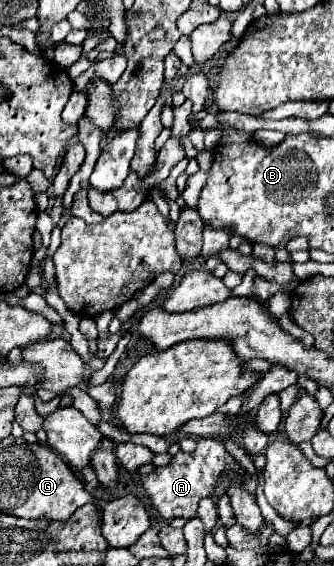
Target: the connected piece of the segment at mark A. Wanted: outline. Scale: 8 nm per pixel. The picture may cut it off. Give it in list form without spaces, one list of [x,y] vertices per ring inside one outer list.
[[[199,440],[197,450],[193,454],[179,452],[173,456],[173,462],[165,468],[157,468],[153,474],[143,476],[143,486],[153,502],[153,506],[159,510],[159,514],[165,520],[171,520],[175,516],[181,518],[191,518],[197,514],[197,504],[203,496],[209,496],[217,476],[223,474],[225,470],[239,470],[235,458],[225,450],[225,446],[219,440]]]

